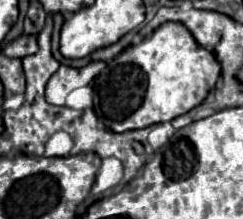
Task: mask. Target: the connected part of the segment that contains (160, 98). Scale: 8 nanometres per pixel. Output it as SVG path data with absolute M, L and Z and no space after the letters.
M165 22L151 36L115 56L95 80L95 112L113 132L147 128L169 122L195 106L209 94L221 74L213 52L195 42L191 32L179 22Z

